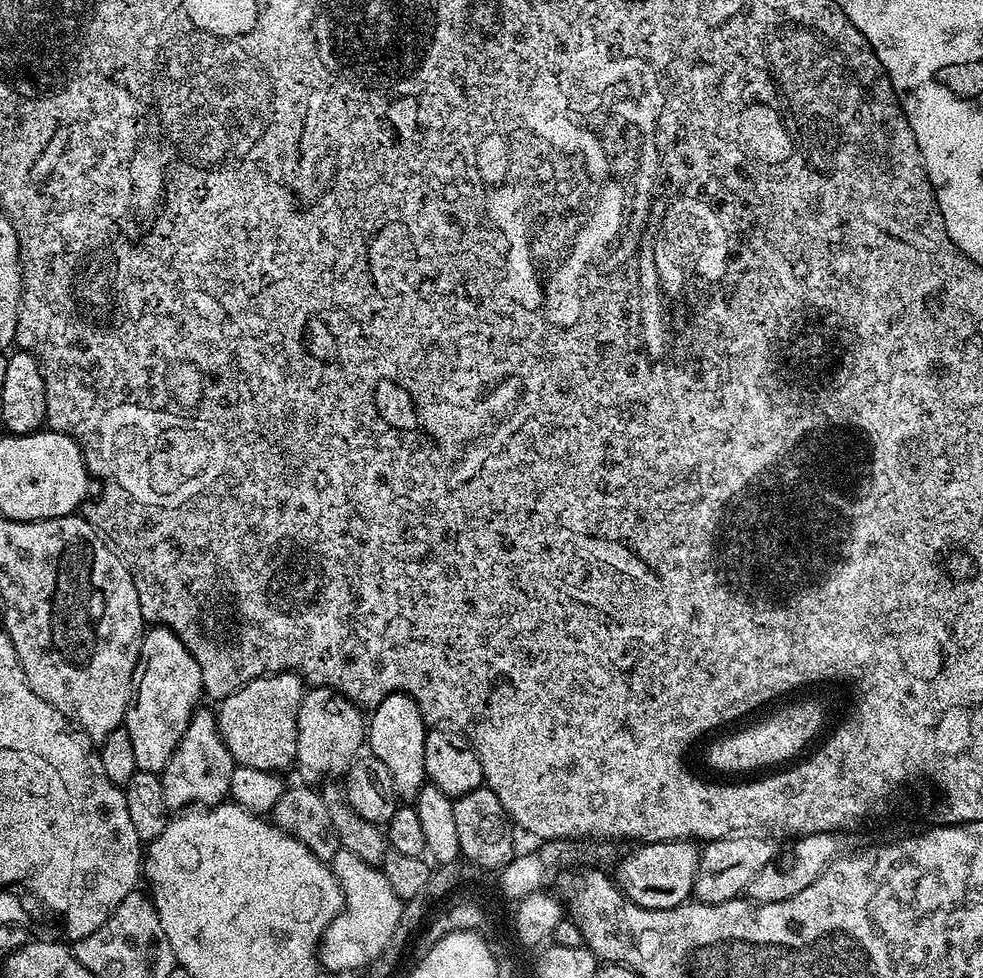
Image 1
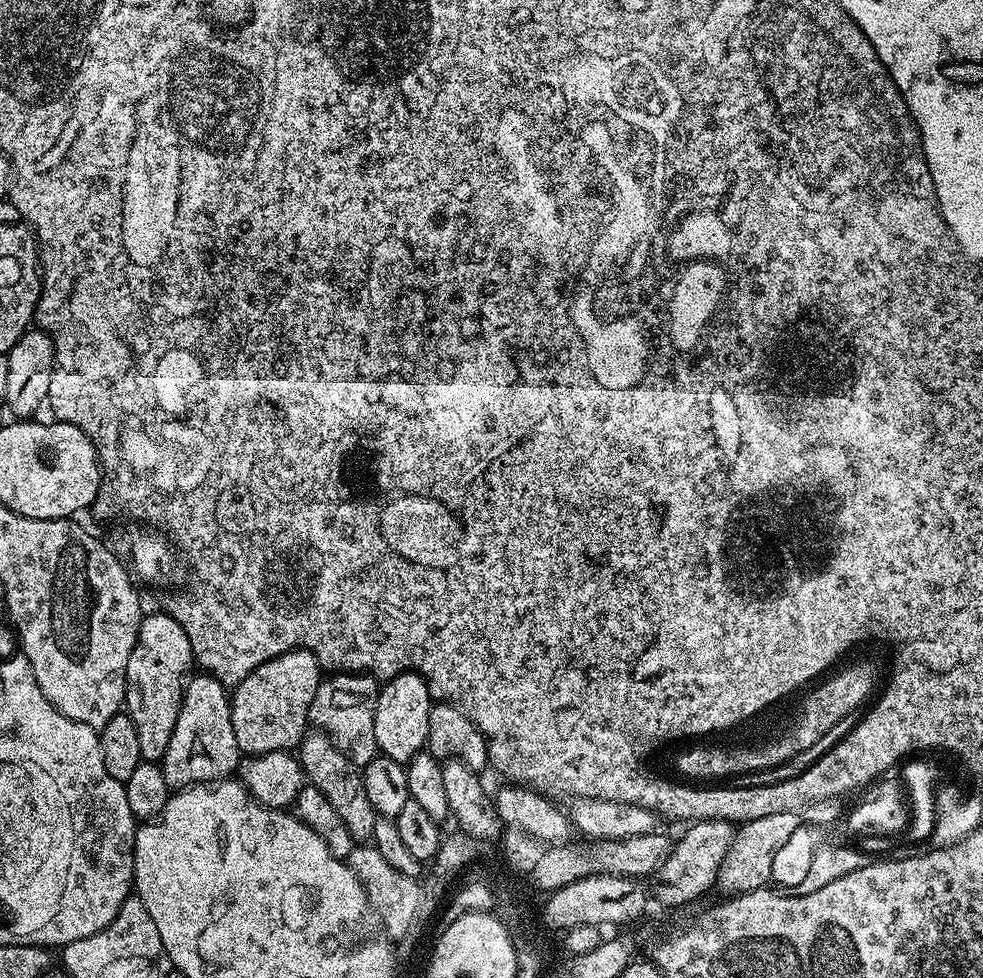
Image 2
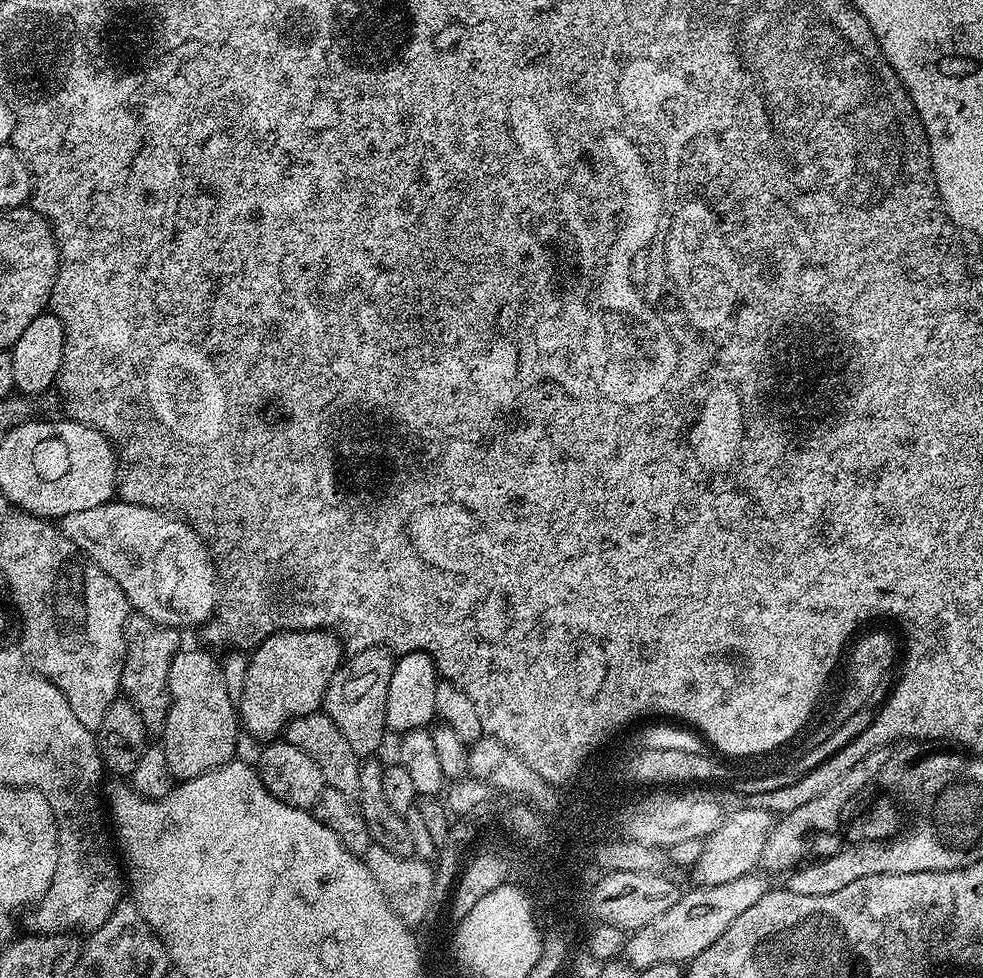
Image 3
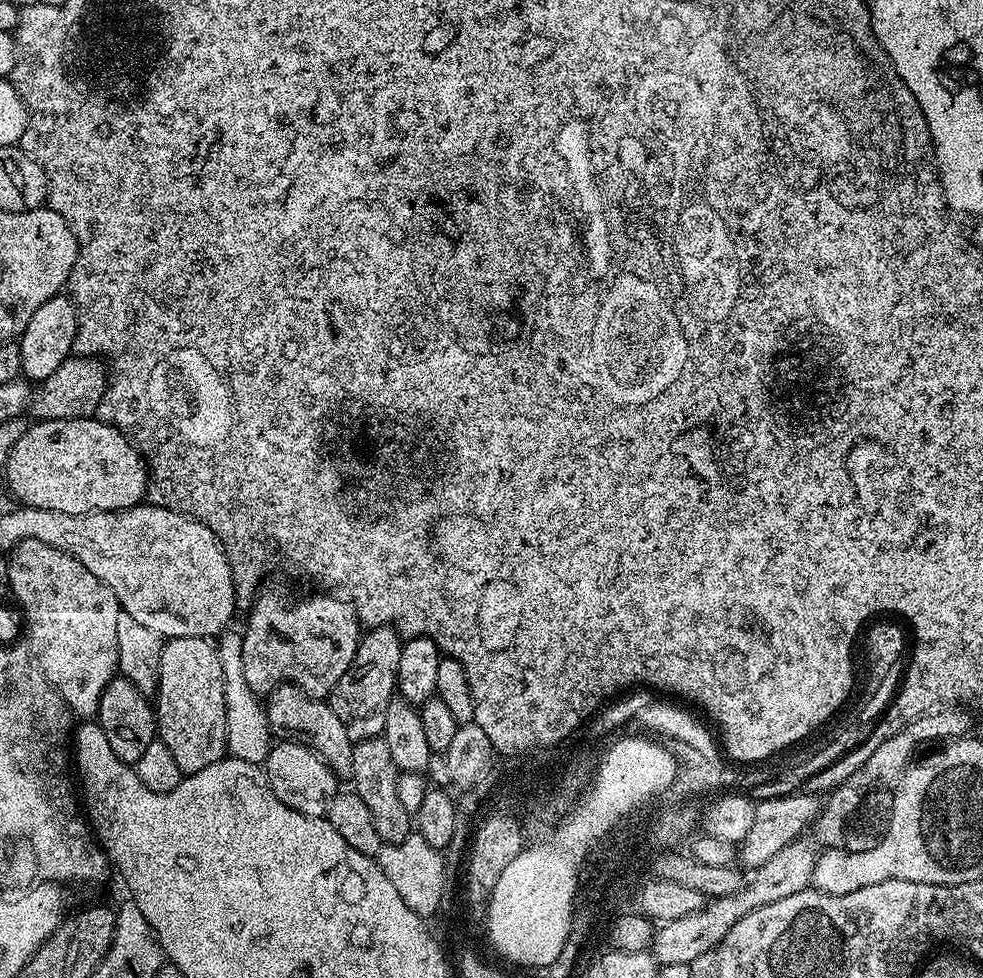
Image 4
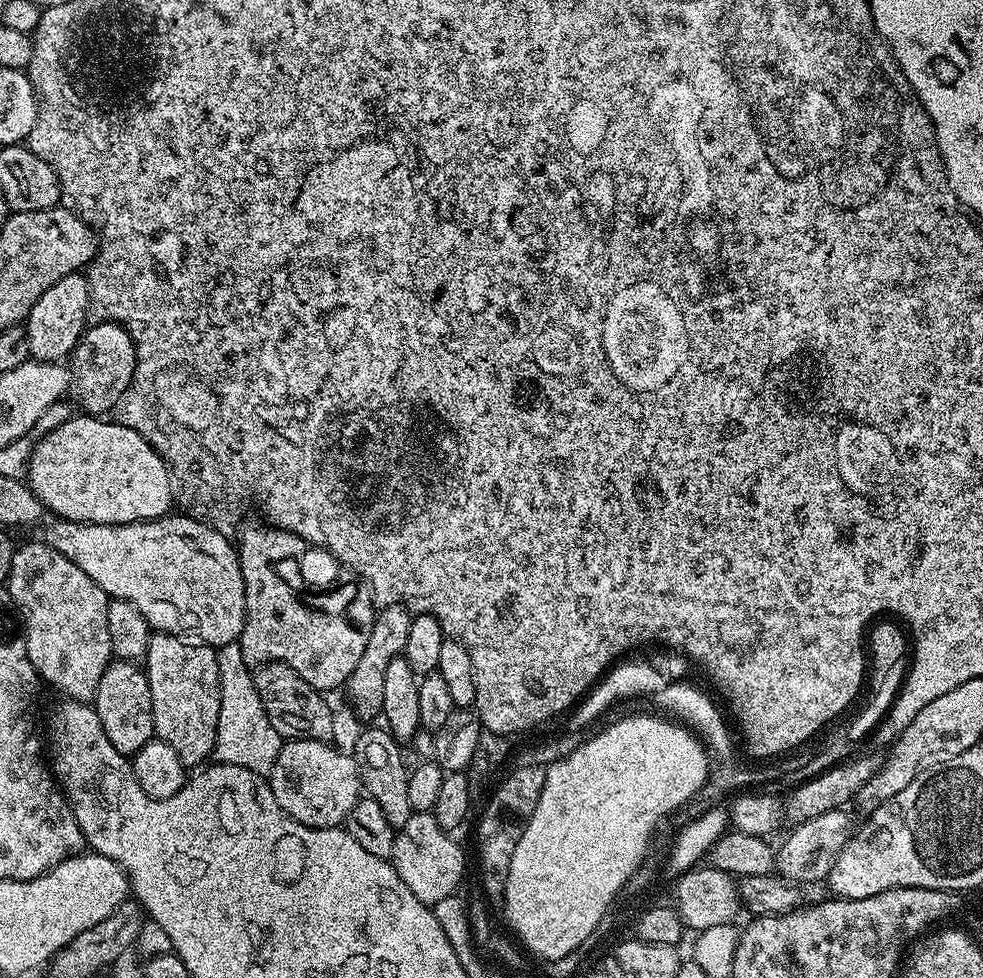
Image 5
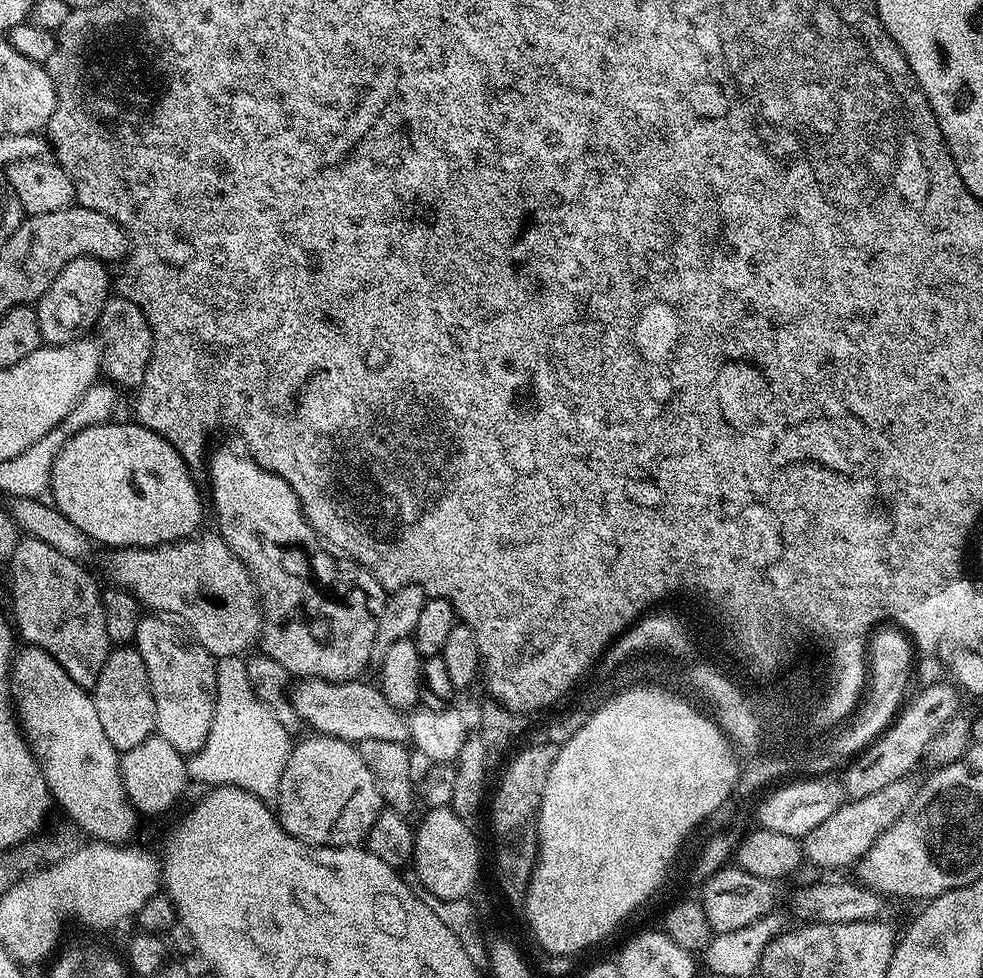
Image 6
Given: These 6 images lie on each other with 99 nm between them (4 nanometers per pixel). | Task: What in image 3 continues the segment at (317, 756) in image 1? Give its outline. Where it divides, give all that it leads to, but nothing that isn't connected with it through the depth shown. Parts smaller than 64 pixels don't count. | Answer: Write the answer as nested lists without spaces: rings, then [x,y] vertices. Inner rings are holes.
[[[367,648],[353,652],[341,663],[339,670],[330,678],[330,686],[324,695],[323,711],[342,730],[346,742],[350,742],[354,754],[361,758],[377,755],[386,733],[386,694],[390,691],[390,674],[393,657],[383,648]]]

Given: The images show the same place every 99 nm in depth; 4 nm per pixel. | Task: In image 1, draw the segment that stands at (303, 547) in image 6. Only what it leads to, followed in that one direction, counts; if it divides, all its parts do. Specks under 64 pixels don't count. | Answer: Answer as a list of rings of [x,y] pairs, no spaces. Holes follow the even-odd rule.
[[[275,672],[273,676],[254,678],[219,701],[215,709],[216,725],[237,765],[281,774],[295,765],[298,710],[305,691],[306,685],[296,672]]]

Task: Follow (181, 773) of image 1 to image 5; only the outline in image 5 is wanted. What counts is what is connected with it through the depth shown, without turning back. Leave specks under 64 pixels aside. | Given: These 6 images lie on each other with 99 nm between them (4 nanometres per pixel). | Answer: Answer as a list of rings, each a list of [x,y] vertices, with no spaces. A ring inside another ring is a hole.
[[[153,631],[150,638],[146,671],[150,702],[154,706],[155,739],[171,746],[188,770],[203,765],[215,750],[220,704],[216,653],[217,649],[213,645],[189,642],[180,634]]]

